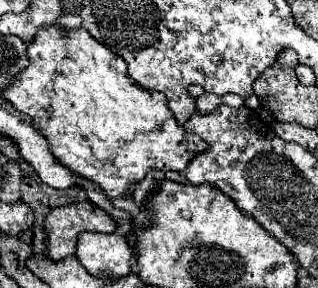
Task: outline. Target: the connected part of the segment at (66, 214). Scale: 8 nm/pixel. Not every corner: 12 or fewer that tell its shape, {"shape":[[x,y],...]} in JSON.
{"shape":[[90,201],[46,217],[48,257],[74,255],[78,233],[114,233],[116,223]]}

